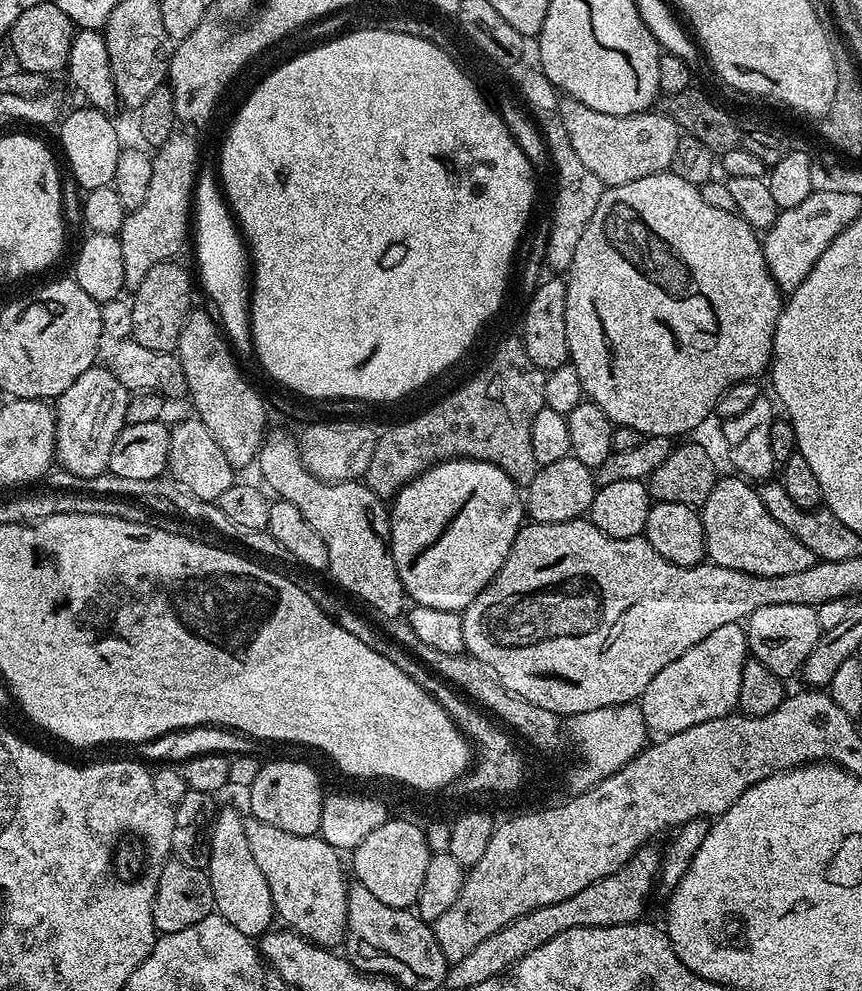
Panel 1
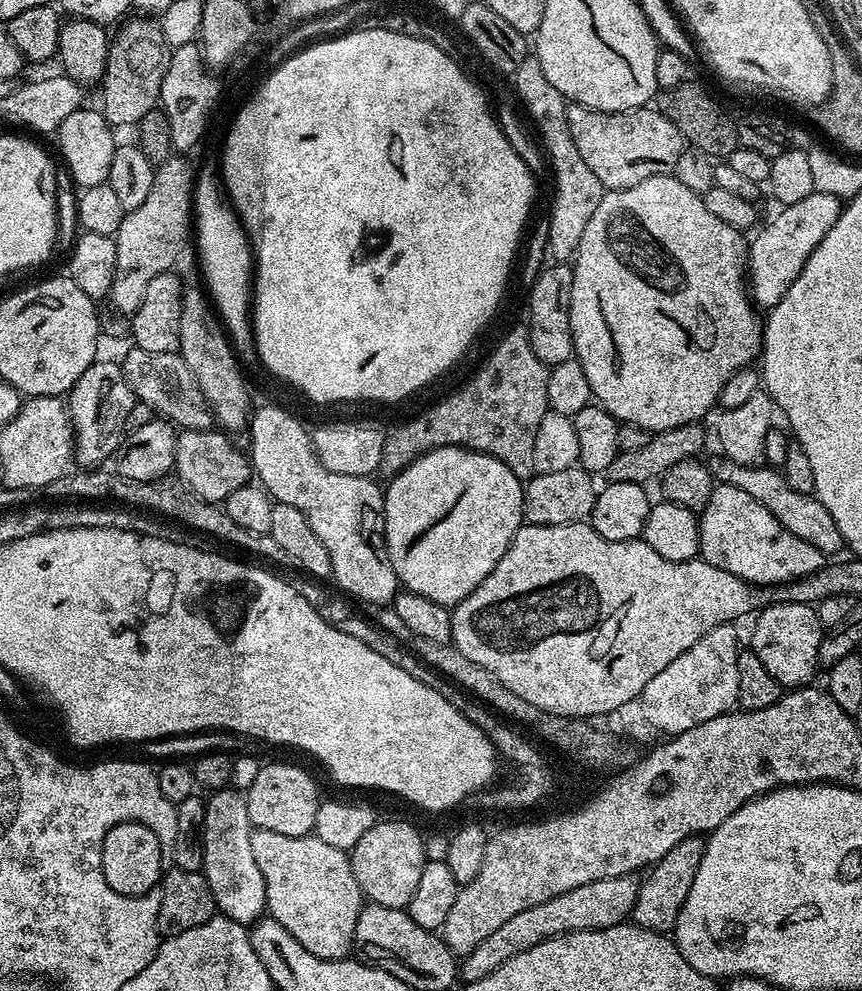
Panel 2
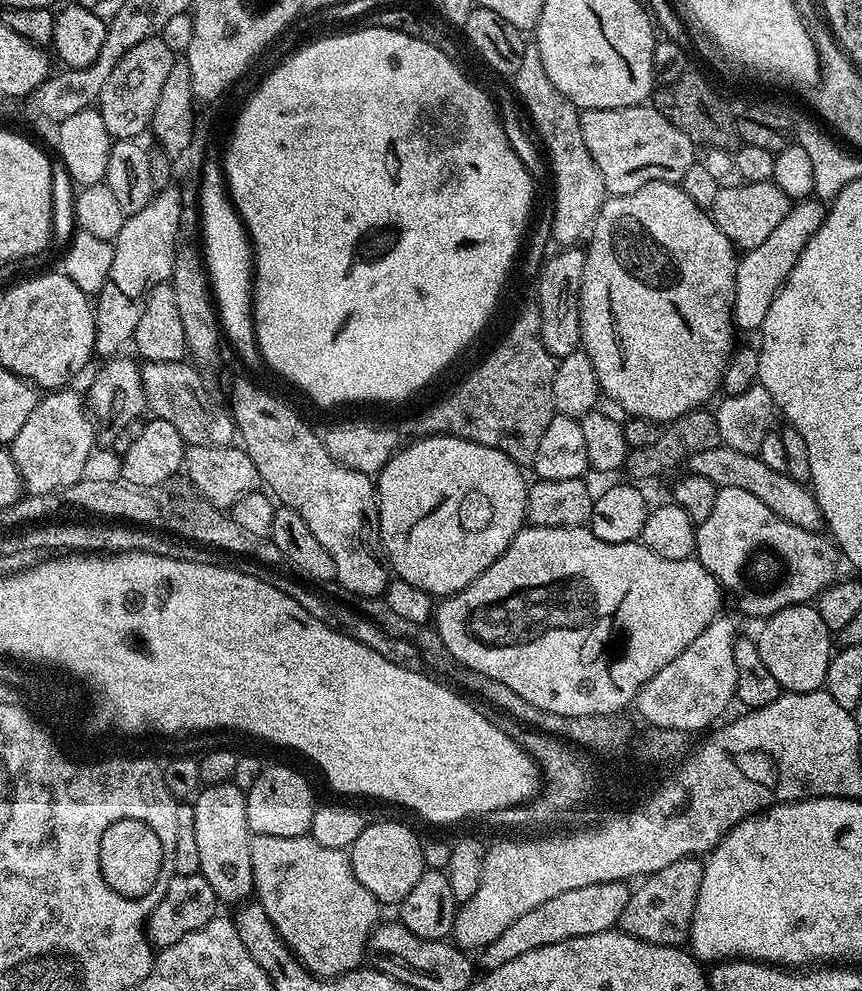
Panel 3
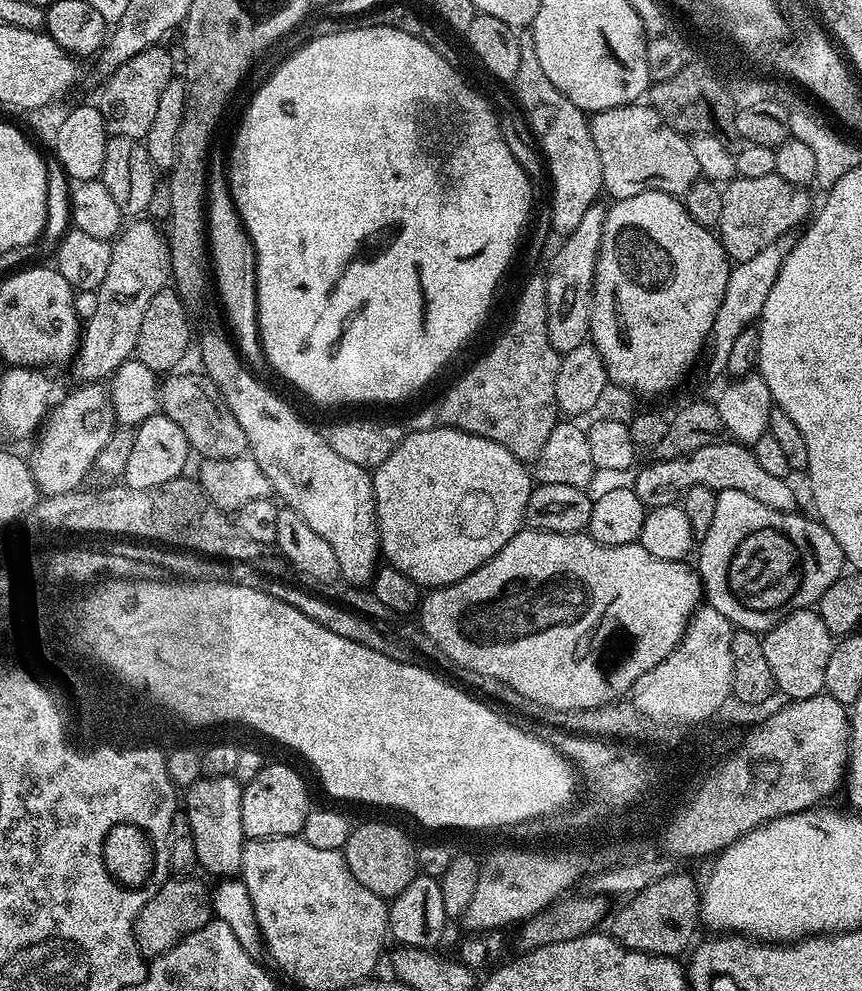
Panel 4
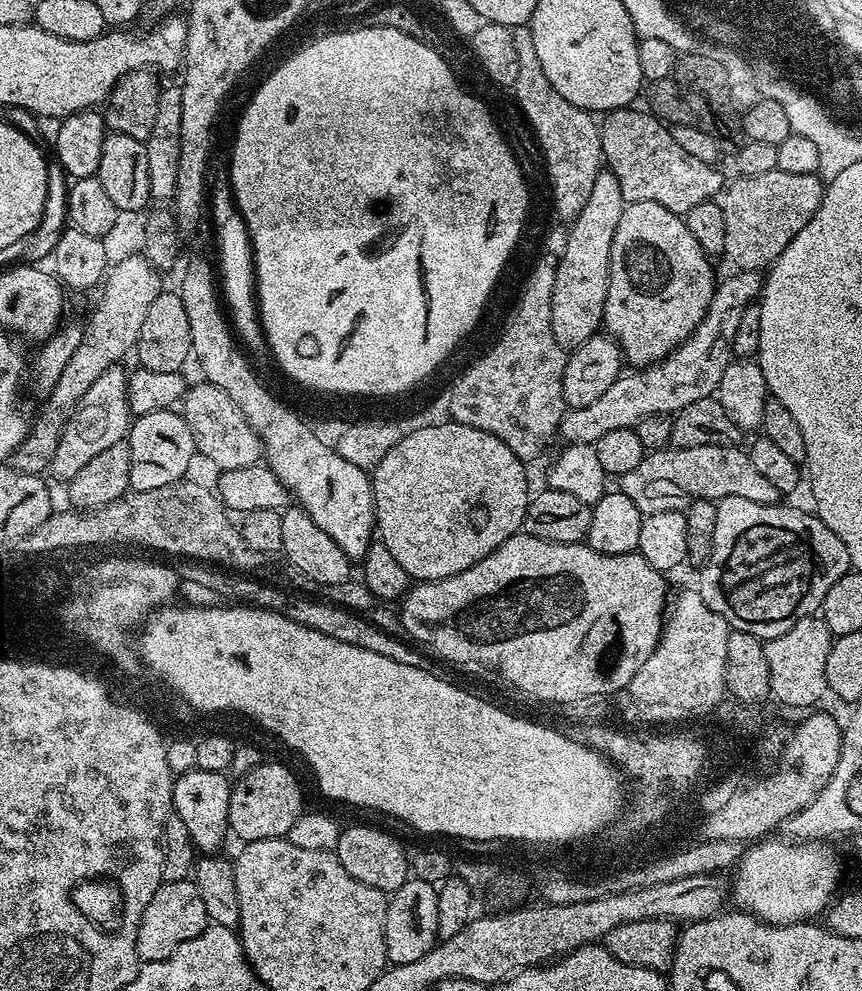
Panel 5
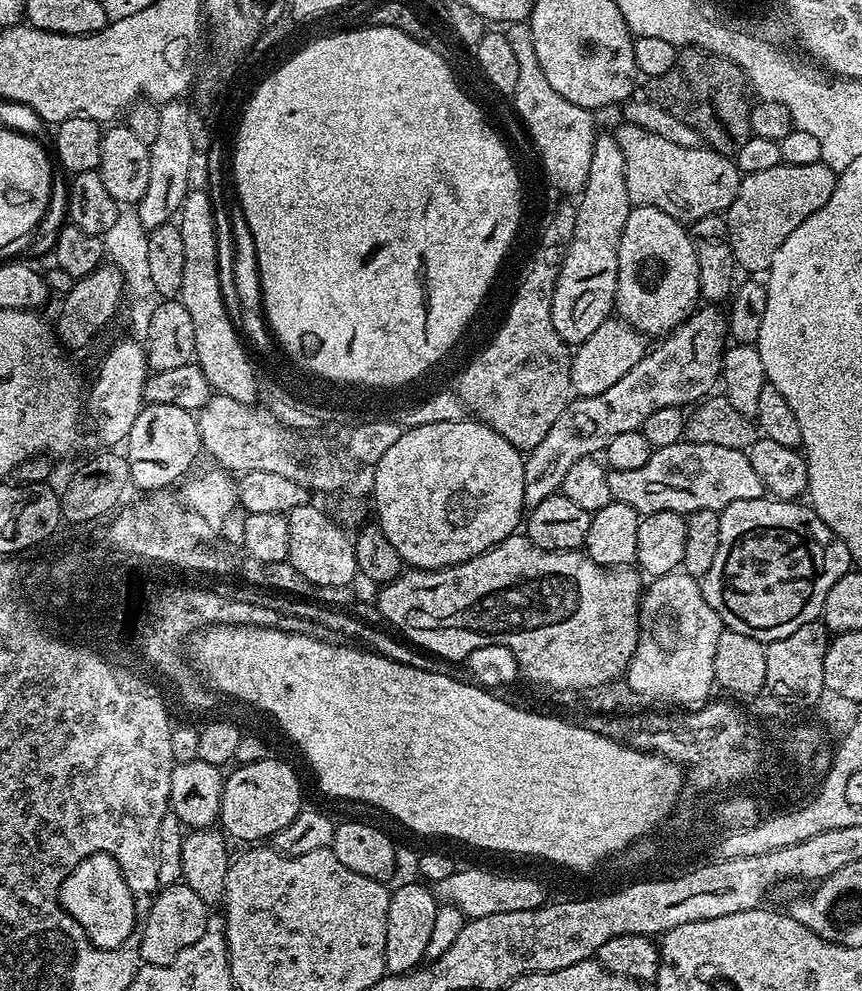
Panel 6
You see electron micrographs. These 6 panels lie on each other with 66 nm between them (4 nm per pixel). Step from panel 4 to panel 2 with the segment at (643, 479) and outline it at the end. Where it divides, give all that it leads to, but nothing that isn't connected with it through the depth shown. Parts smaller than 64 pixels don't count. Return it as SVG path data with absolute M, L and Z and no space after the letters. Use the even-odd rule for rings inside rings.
M727 458L719 459L711 461L710 471L713 477L719 483L738 486L738 490L746 490L746 494L762 502L762 506L766 506L766 510L770 510L770 514L774 514L774 518L778 518L778 522L782 522L782 526L786 526L790 534L798 534L802 542L810 542L810 546L825 554L845 547L842 530L838 530L830 510L826 510L826 506L822 506L822 502L814 494L798 494L798 490L792 489L781 469L771 466L742 466Z

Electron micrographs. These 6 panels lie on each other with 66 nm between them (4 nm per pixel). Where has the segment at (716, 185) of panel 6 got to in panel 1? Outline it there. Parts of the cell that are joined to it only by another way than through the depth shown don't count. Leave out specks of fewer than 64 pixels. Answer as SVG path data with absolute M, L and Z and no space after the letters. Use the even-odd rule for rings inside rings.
M564 98L560 102L560 117L566 138L570 138L570 146L574 146L574 154L578 154L582 166L587 166L610 188L646 178L650 174L669 171L674 150L682 135L671 116L659 116L656 110L615 116L602 114L602 110L590 110L590 106L582 102Z

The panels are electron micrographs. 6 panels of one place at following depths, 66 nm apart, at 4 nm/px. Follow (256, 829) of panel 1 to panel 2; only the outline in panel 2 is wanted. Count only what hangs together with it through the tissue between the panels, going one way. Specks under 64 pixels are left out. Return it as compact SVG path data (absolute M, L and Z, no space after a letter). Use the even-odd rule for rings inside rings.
M253 828L250 847L266 882L267 915L282 922L314 958L345 959L353 951L358 914L366 903L354 878L349 853L326 846L315 834L287 836L261 828Z

